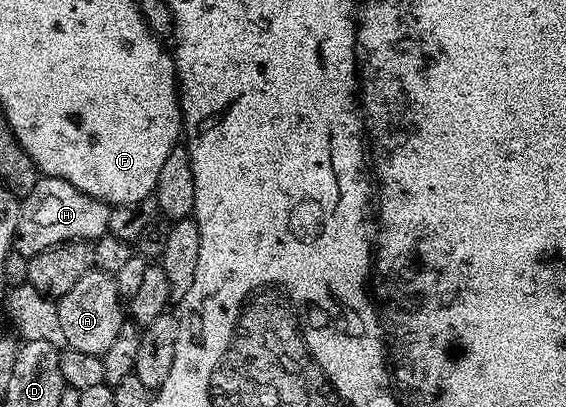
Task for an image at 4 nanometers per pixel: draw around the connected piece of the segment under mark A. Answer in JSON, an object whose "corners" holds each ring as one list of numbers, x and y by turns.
{"corners":[[97,268,80,276,80,280,76,280,76,284,72,284,70,291,57,299,57,303,66,346,76,352,92,352,100,356,111,346,124,321,124,306,118,297,114,276]]}

